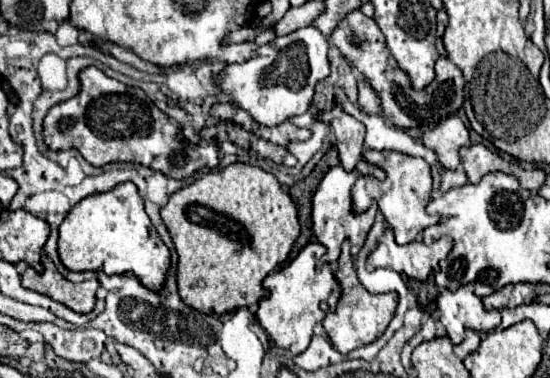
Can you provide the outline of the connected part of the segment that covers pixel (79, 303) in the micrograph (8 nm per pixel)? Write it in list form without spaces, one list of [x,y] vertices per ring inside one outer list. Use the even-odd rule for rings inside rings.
[[[49,258],[43,260],[43,272],[37,272],[35,268],[29,266],[23,272],[21,282],[29,290],[47,294],[53,300],[61,300],[65,306],[73,308],[75,312],[91,312],[95,306],[95,290],[99,288],[97,278],[79,284],[69,282],[57,272],[57,268],[49,262]]]

